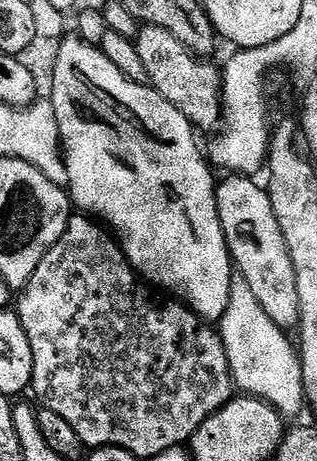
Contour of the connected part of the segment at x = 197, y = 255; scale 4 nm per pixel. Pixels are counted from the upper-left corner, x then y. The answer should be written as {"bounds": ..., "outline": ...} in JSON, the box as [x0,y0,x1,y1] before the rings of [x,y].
{"bounds":[49,37,233,321],"outline":[[[69,37],[64,38],[57,48],[59,48],[59,52],[55,55],[55,68],[51,71],[51,95],[49,95],[49,102],[57,113],[59,142],[63,148],[63,163],[67,167],[66,190],[70,194],[72,204],[80,212],[102,221],[110,228],[114,238],[123,249],[123,255],[128,263],[131,264],[136,276],[140,280],[146,281],[152,288],[164,287],[165,290],[172,291],[175,294],[172,296],[178,297],[182,302],[188,304],[191,310],[204,321],[222,320],[229,303],[233,264],[231,254],[227,251],[225,235],[221,229],[219,210],[215,205],[217,181],[215,177],[211,177],[213,171],[209,166],[208,160],[205,158],[204,148],[202,151],[199,148],[198,141],[195,140],[197,138],[195,128],[192,127],[191,122],[185,117],[185,113],[181,113],[181,109],[173,109],[173,105],[169,105],[169,101],[165,101],[165,97],[161,97],[161,93],[157,93],[147,83],[138,83],[129,77],[125,77],[125,73],[121,73],[121,69],[117,69],[117,65],[113,65],[113,61],[109,61],[109,57],[105,57],[102,49],[84,43],[78,37],[72,37],[72,39],[69,39]]]}

